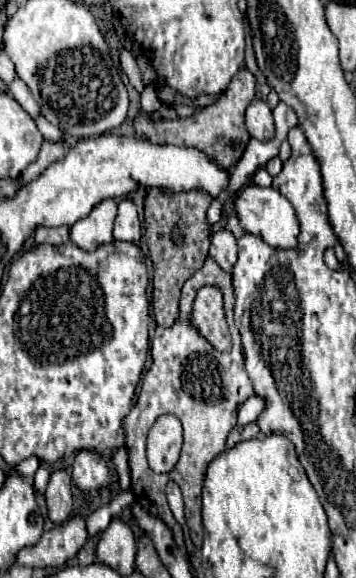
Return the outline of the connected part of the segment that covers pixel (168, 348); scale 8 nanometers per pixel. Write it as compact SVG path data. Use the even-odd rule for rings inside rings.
M210 256L204 260L202 268L196 270L184 284L182 296L180 296L180 320L170 328L162 330L162 326L156 328L154 340L152 340L152 368L146 372L142 380L142 390L138 396L136 406L126 416L124 428L126 428L126 448L130 458L130 476L132 476L132 492L136 502L150 512L152 516L158 516L168 528L172 528L174 534L180 536L180 526L174 520L172 512L168 512L168 504L164 500L164 486L174 480L184 496L186 504L186 520L190 528L202 528L200 508L202 508L202 480L206 474L206 468L210 460L220 456L226 446L226 438L230 430L236 426L238 406L248 400L248 396L254 396L254 388L246 376L244 370L244 358L240 348L240 334L232 320L232 306L234 306L234 292L232 292L232 276L224 272ZM206 284L216 286L222 292L224 298L224 312L226 322L230 326L232 334L232 348L230 352L218 352L198 336L196 330L190 328L188 318L192 312L194 298L198 290ZM162 414L174 414L182 426L184 426L184 446L180 452L180 460L176 468L168 474L156 474L150 470L146 462L146 434L150 426L162 416Z

